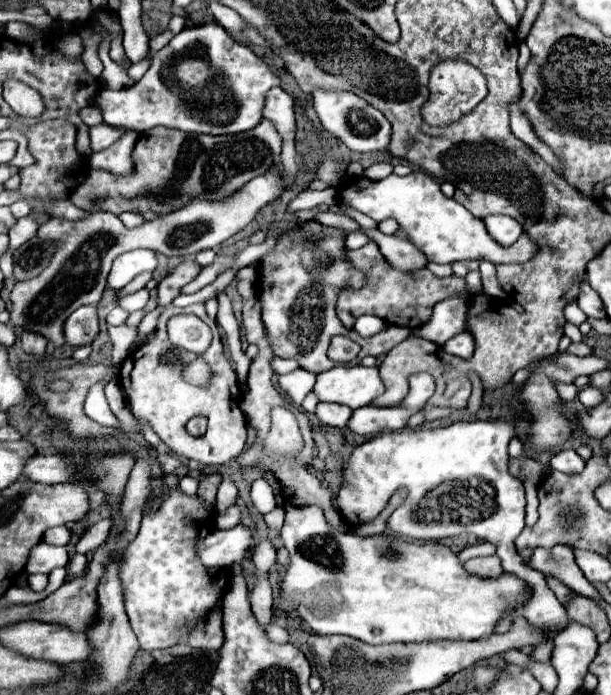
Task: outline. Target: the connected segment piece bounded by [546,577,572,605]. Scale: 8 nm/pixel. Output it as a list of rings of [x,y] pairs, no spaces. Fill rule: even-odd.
[[[546,577],[546,583],[548,583],[548,587],[556,593],[556,597],[562,601],[562,605],[566,605],[568,599],[572,597],[572,591],[570,591],[564,583],[560,583],[558,579],[554,579],[554,577]]]

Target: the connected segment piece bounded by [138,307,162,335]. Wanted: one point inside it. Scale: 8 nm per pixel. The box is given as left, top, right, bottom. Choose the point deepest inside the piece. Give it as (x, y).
(148, 324)

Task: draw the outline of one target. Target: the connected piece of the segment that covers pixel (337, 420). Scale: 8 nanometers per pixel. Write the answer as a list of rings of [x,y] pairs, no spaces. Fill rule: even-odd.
[[[318,403],[316,411],[318,419],[324,423],[324,425],[330,425],[330,427],[346,427],[350,415],[352,415],[352,409],[348,409],[346,405],[340,405],[340,403]]]

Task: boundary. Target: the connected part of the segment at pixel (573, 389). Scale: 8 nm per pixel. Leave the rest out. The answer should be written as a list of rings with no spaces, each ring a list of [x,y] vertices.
[[[556,383],[556,389],[562,401],[572,401],[578,395],[578,387],[574,383]]]

